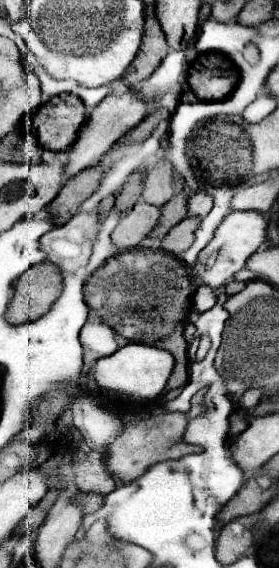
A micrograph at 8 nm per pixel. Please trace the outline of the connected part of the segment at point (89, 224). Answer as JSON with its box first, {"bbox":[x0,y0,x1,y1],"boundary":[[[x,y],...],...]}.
{"bbox":[41,213,99,273],"boundary":[[[77,213],[65,225],[53,227],[41,237],[41,249],[45,261],[55,265],[61,273],[75,273],[79,267],[87,265],[91,257],[93,237],[99,231],[99,215]]]}

